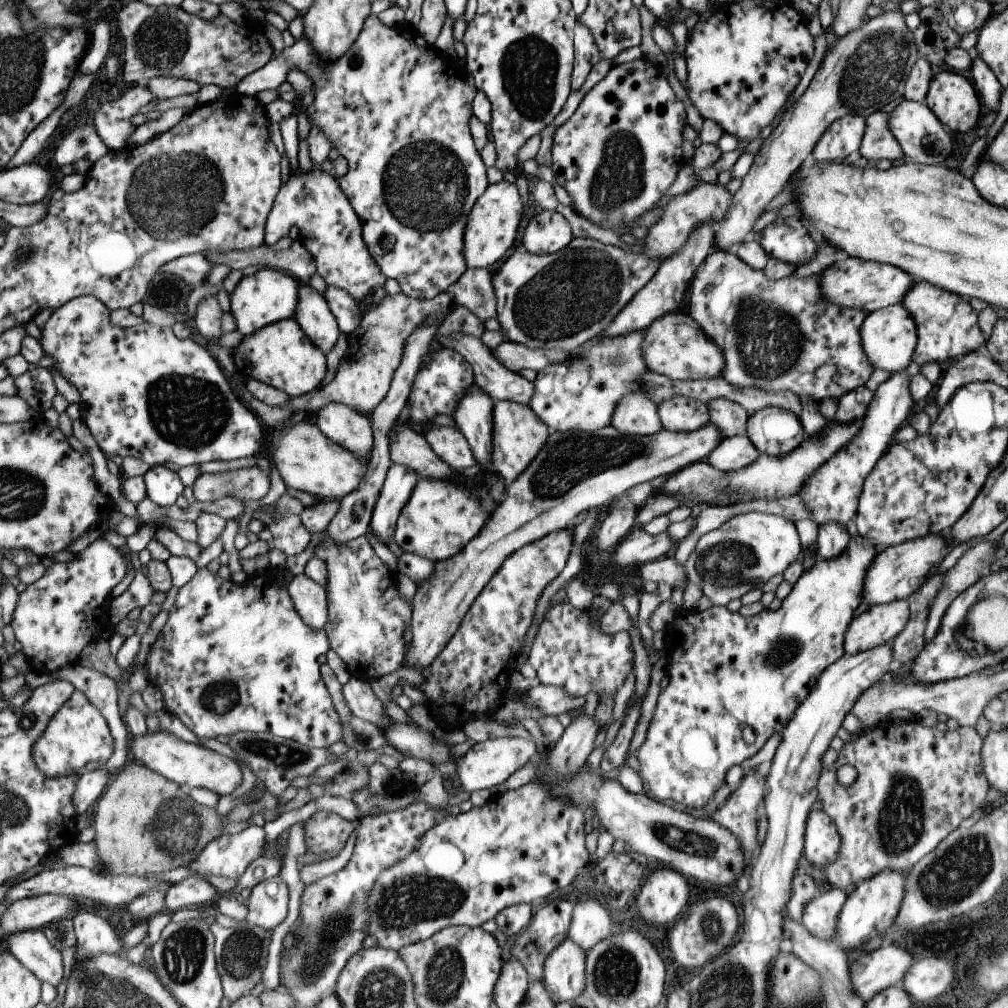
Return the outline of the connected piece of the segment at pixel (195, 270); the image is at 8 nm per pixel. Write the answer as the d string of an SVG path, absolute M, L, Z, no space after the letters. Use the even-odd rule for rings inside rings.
M194 253L177 258L162 266L157 272L167 272L177 276L192 288L198 287L206 282L213 264L202 253Z

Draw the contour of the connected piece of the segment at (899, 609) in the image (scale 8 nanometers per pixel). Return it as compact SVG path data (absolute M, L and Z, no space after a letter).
M907 600L872 605L849 624L844 640L844 652L856 654L891 642L908 624Z

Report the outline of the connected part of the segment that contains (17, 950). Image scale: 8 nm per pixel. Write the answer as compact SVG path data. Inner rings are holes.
M43 928L10 934L4 937L3 943L14 954L14 958L30 970L41 983L48 982L56 988L62 982L62 953L50 944Z

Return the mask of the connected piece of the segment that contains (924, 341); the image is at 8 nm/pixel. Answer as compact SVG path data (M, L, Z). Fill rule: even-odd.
M919 281L908 290L902 304L909 310L917 326L918 342L912 360L920 367L928 362L960 360L982 344L986 345L987 340L979 327L978 312L958 294Z

